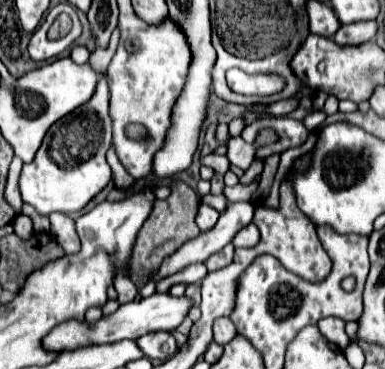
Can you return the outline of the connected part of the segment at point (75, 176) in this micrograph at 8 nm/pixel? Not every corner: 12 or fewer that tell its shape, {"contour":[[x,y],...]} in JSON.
{"contour":[[109,87],[53,123],[23,203],[81,211],[111,181]]}

